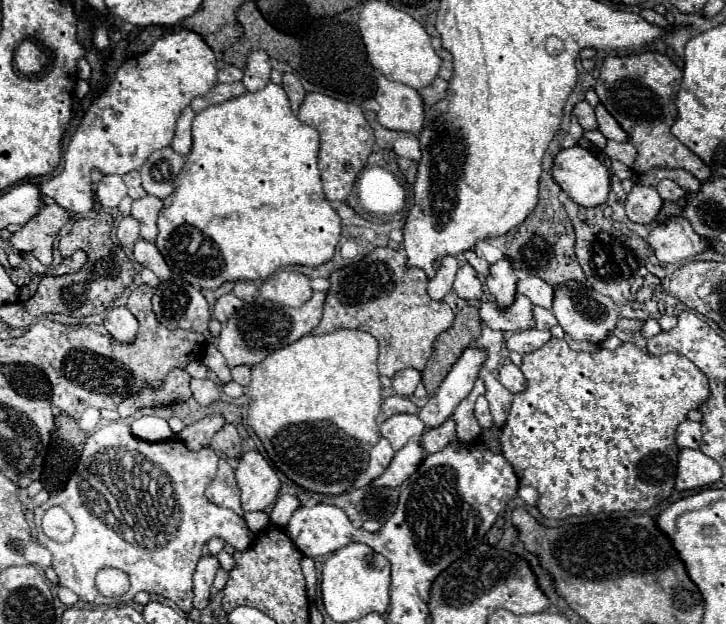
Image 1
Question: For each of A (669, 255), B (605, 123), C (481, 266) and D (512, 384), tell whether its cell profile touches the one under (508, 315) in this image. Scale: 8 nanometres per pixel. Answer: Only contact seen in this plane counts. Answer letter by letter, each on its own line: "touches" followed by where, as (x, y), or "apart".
A: apart
B: apart
C: apart
D: apart

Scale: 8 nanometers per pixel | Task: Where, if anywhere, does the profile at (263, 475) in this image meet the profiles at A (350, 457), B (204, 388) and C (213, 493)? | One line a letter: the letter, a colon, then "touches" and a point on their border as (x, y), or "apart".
A: touches (271, 464)
B: apart
C: touches (238, 488)

